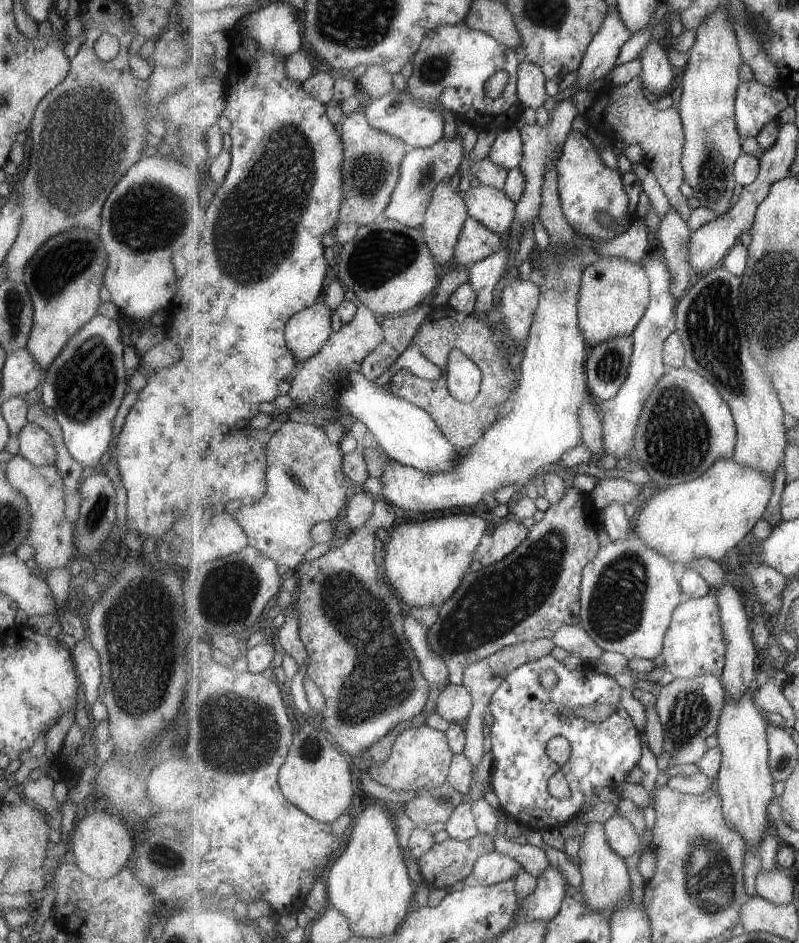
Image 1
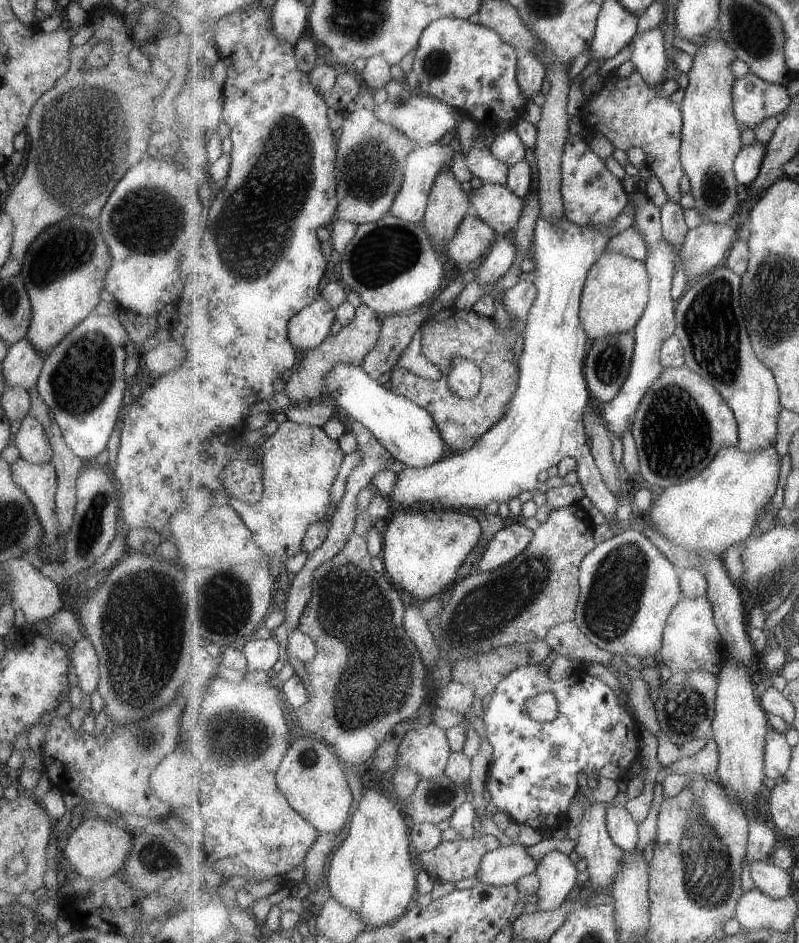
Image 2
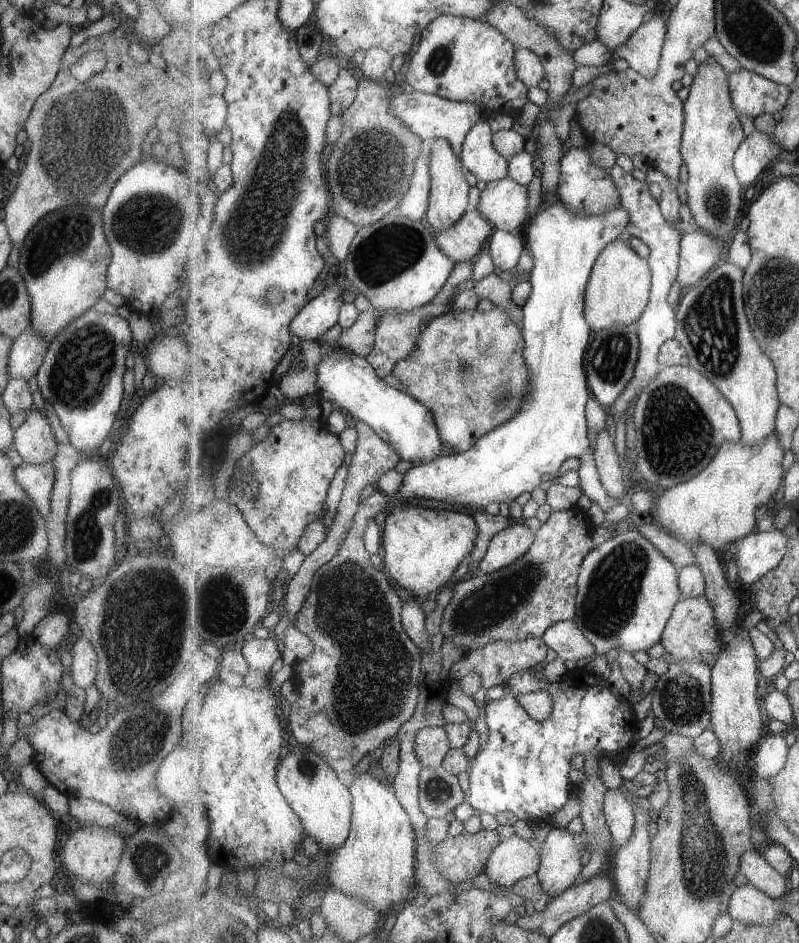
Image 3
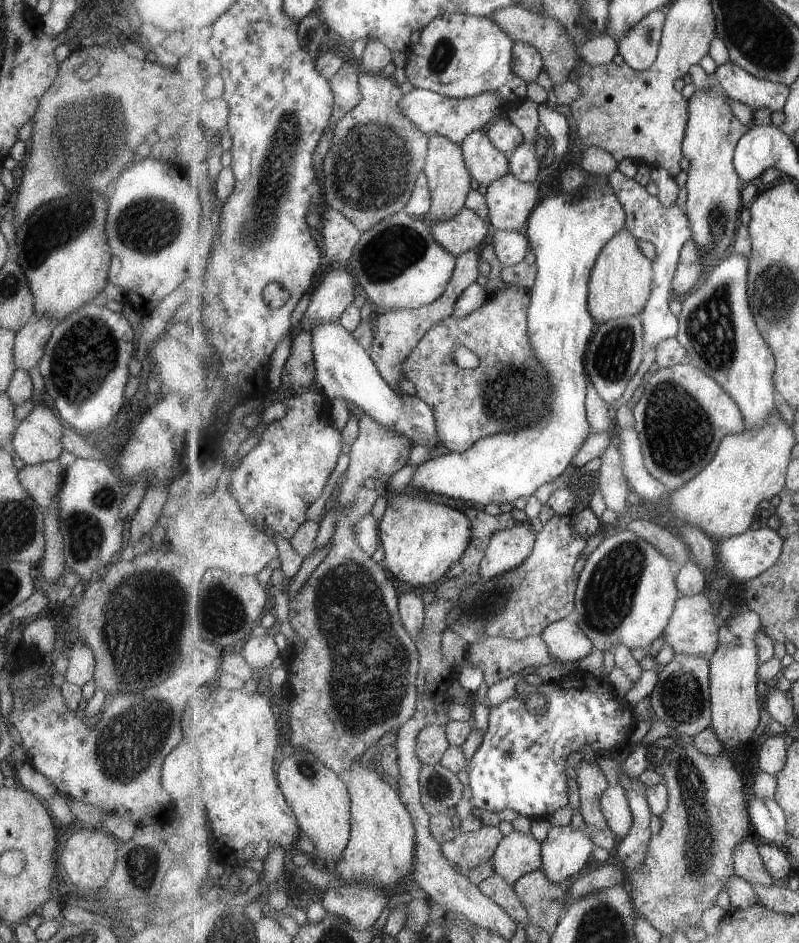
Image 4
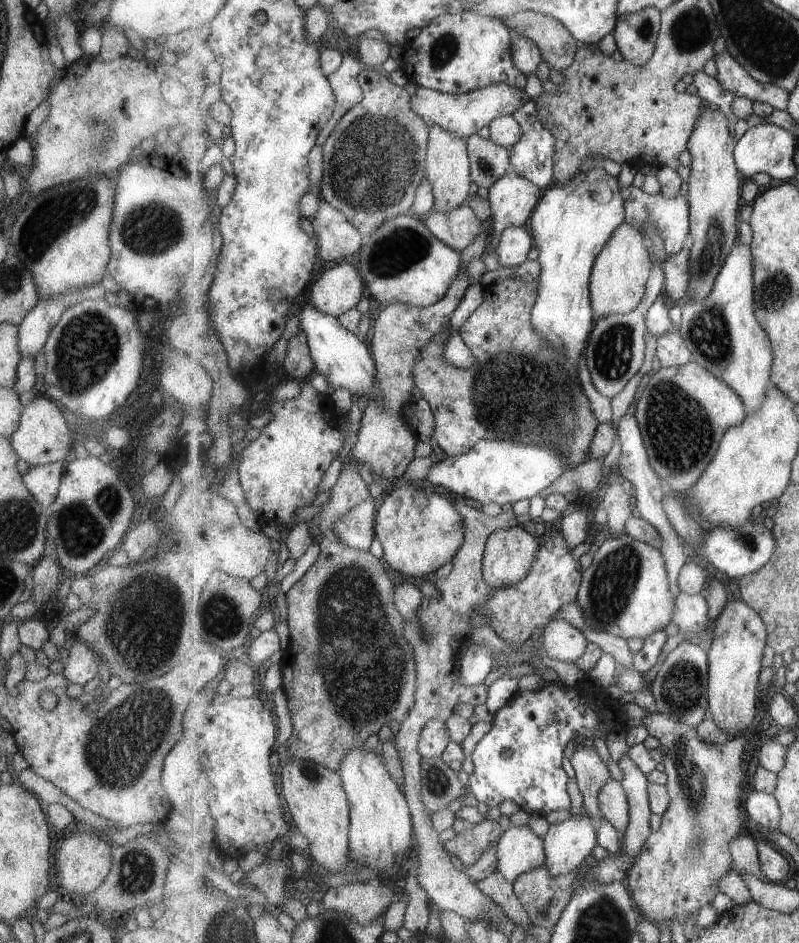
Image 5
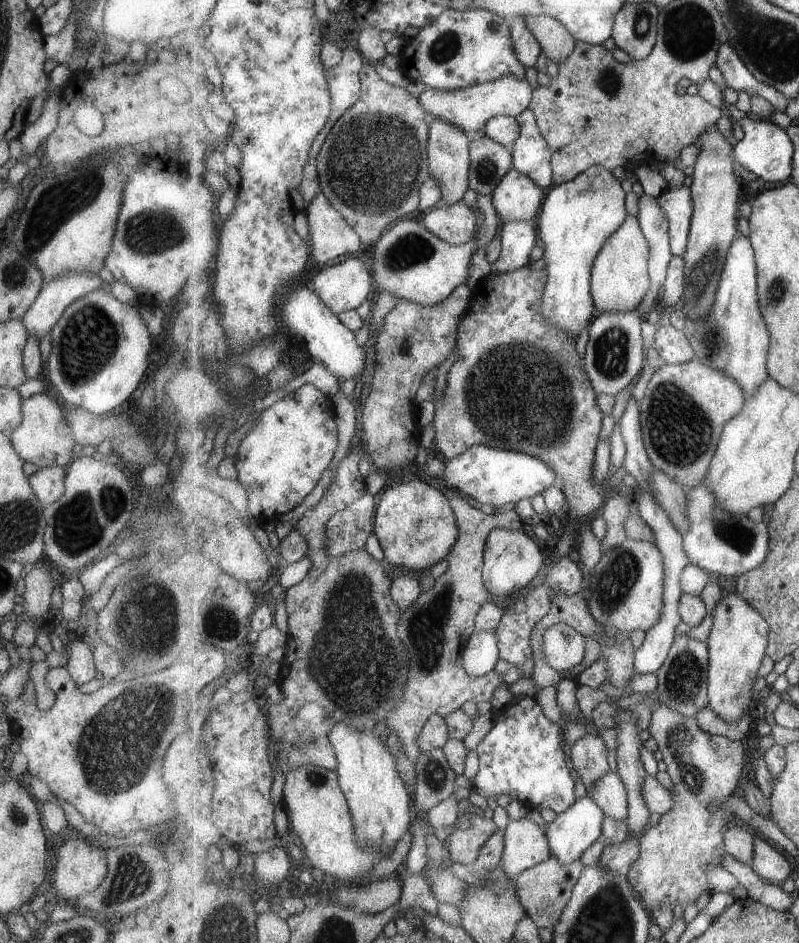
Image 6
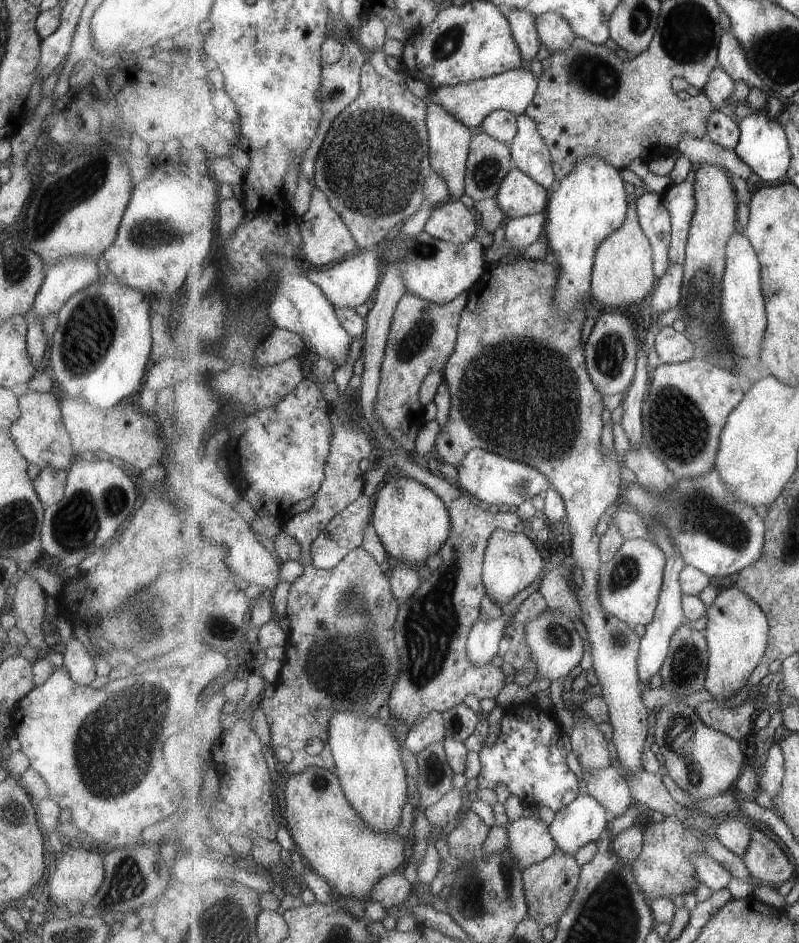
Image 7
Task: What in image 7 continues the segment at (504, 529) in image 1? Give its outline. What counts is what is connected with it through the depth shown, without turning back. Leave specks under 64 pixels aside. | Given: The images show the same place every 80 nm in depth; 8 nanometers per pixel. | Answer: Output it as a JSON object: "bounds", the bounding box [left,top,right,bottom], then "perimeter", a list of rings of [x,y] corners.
{"bounds":[484,530,546,604],"perimeter":[[[497,530],[489,542],[484,557],[484,586],[493,600],[508,604],[515,596],[521,599],[529,591],[529,586],[537,582],[546,567],[541,552],[537,550],[537,544],[529,540],[525,534],[505,532]]]}

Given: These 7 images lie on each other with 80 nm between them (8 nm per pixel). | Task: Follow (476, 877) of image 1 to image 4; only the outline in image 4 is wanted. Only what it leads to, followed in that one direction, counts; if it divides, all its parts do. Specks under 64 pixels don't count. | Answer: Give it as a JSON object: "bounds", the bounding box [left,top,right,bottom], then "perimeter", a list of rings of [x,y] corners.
{"bounds":[494,829,542,887],"perimeter":[[[514,829],[513,832],[504,836],[494,854],[494,869],[499,873],[512,887],[521,877],[527,873],[542,868],[542,842],[539,842],[533,834]]]}

